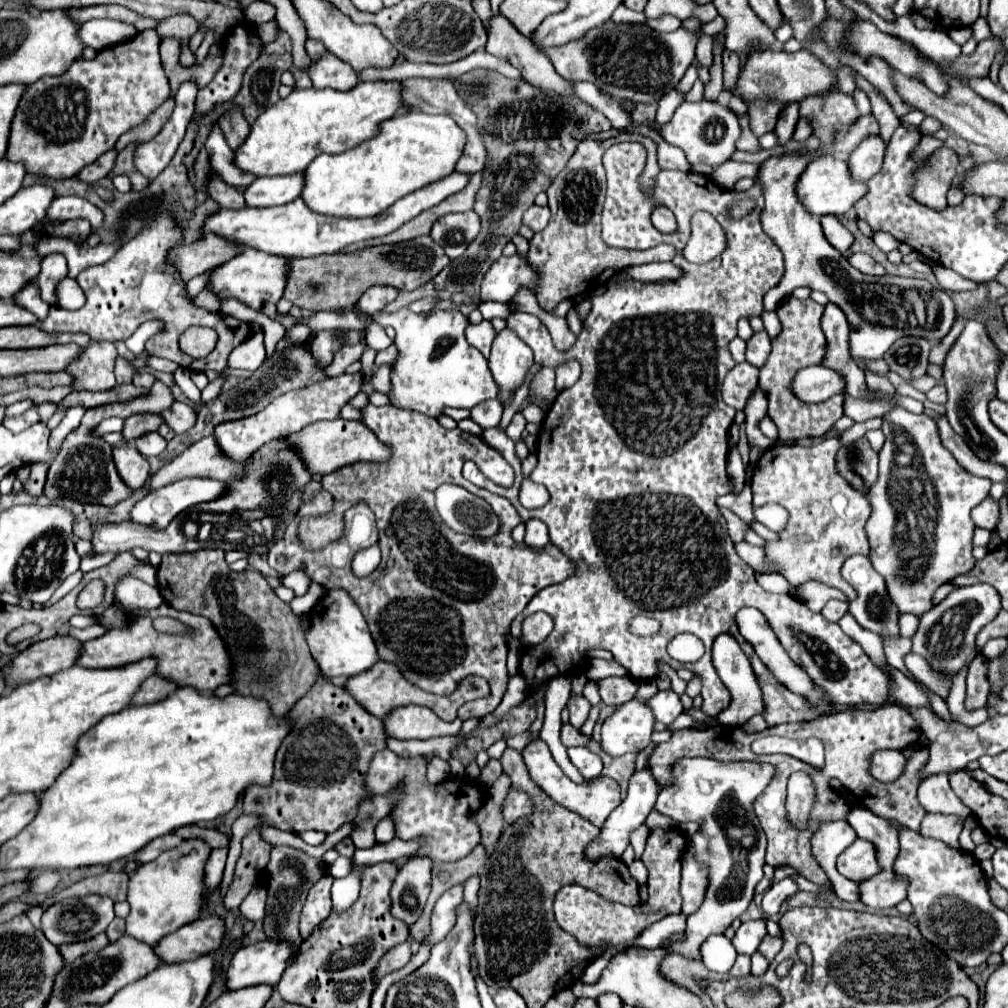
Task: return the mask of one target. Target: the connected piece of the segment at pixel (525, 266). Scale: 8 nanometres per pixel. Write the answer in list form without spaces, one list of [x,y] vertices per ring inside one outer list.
[[[524,254],[500,256],[484,274],[480,298],[482,302],[496,300],[508,304],[518,294],[520,288],[530,288],[536,292],[538,288],[536,270],[530,266]]]

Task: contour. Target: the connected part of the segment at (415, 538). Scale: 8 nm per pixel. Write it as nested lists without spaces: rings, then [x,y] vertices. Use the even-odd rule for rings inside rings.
[[[368,404],[362,408],[364,418],[362,422],[376,432],[376,436],[382,436],[382,442],[386,442],[394,456],[386,464],[374,464],[374,462],[356,462],[350,466],[344,466],[342,470],[336,470],[332,474],[326,474],[322,478],[324,490],[328,490],[334,496],[334,510],[328,516],[320,518],[306,518],[300,522],[300,540],[308,548],[322,548],[330,540],[338,538],[342,534],[342,514],[358,504],[364,502],[368,508],[372,508],[378,524],[380,534],[380,548],[382,548],[382,566],[378,566],[368,582],[358,582],[358,586],[344,586],[344,590],[358,602],[370,634],[376,642],[376,650],[380,654],[380,660],[392,662],[400,668],[404,678],[412,682],[414,686],[420,686],[420,690],[426,692],[438,692],[438,694],[450,694],[456,688],[456,682],[462,680],[468,674],[478,674],[490,682],[490,696],[488,696],[488,708],[464,708],[464,716],[458,716],[460,720],[468,718],[482,718],[484,714],[492,712],[508,684],[508,670],[506,670],[506,632],[510,630],[510,622],[520,614],[526,604],[532,600],[532,596],[550,586],[558,584],[564,578],[572,576],[572,562],[554,546],[548,544],[544,550],[532,550],[526,544],[518,544],[512,540],[510,532],[516,524],[521,523],[516,508],[502,496],[492,494],[488,490],[480,490],[472,482],[464,480],[462,476],[462,464],[466,460],[476,462],[476,466],[488,466],[498,468],[498,484],[510,486],[514,482],[514,472],[510,464],[486,442],[482,442],[478,436],[460,432],[458,428],[446,430],[442,428],[434,418],[428,418],[426,414],[414,412],[414,410],[400,410],[396,406],[372,406]],[[444,484],[456,484],[466,490],[476,490],[478,496],[482,496],[491,506],[493,512],[500,519],[500,529],[494,538],[470,538],[464,534],[456,534],[448,530],[448,526],[440,520],[434,508],[434,490]]]

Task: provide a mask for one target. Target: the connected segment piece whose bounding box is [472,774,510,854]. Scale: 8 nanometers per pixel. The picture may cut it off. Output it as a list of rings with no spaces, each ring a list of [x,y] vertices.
[[[502,774],[490,788],[488,792],[488,798],[484,802],[484,806],[472,814],[472,820],[480,826],[480,832],[482,832],[482,844],[486,848],[486,852],[490,854],[496,846],[496,840],[498,836],[502,834],[502,826],[504,826],[504,820],[502,820],[502,802],[508,794],[508,788],[510,788],[510,780],[506,778],[506,774]]]

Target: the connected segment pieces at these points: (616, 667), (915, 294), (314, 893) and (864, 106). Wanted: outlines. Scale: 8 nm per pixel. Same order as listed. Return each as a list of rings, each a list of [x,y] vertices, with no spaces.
[[[592,660],[588,666],[588,678],[590,680],[600,680],[606,676],[624,676],[628,670],[624,670],[618,662],[608,662],[608,660]]]
[[[804,150],[772,156],[760,164],[756,174],[756,182],[762,186],[766,200],[760,214],[762,228],[780,248],[786,262],[786,272],[780,284],[764,296],[764,310],[778,308],[784,296],[790,296],[798,286],[824,292],[828,300],[846,314],[850,324],[850,354],[864,372],[868,372],[868,360],[882,358],[882,354],[886,354],[888,348],[902,336],[924,336],[930,342],[944,338],[952,328],[956,310],[952,298],[942,288],[936,288],[922,278],[902,278],[888,274],[880,278],[864,276],[852,268],[846,256],[826,240],[820,220],[796,200],[794,192],[796,180],[810,160],[812,156]]]
[[[324,874],[308,892],[304,910],[302,910],[302,918],[300,918],[300,936],[308,938],[308,934],[312,934],[312,930],[324,920],[328,918],[332,904],[330,904],[330,886],[332,886],[334,878],[330,874]]]
[[[856,88],[856,94],[852,94],[852,98],[854,98],[854,102],[856,102],[856,106],[858,106],[858,110],[862,114],[870,114],[870,100],[868,100],[868,96],[866,96],[864,90]]]

